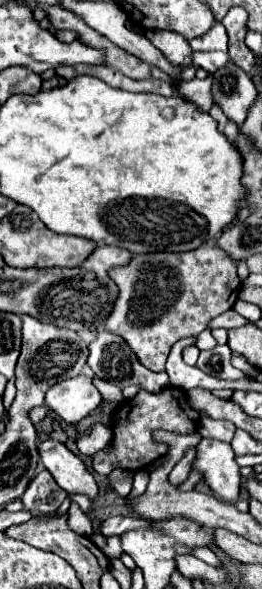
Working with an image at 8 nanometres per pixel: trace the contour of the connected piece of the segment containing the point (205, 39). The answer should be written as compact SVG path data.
M219 22L207 34L203 34L199 38L193 38L189 44L191 44L193 50L201 50L201 52L209 52L209 50L223 50L223 52L227 52L227 32L225 32L225 26Z

